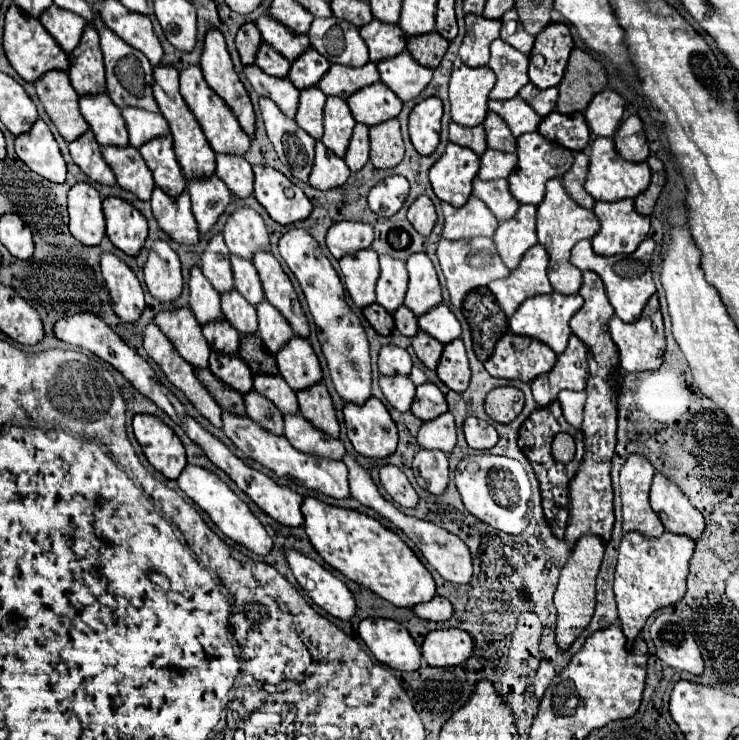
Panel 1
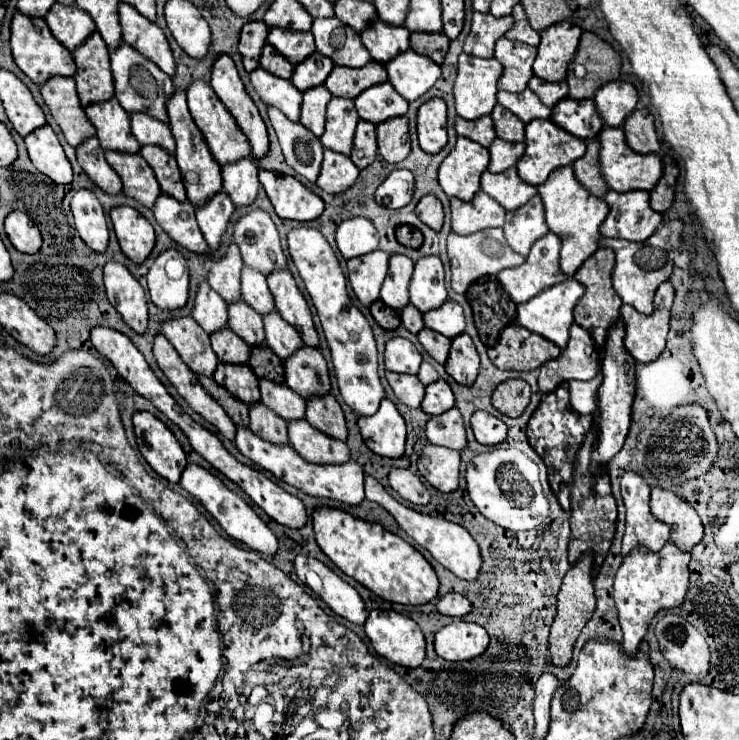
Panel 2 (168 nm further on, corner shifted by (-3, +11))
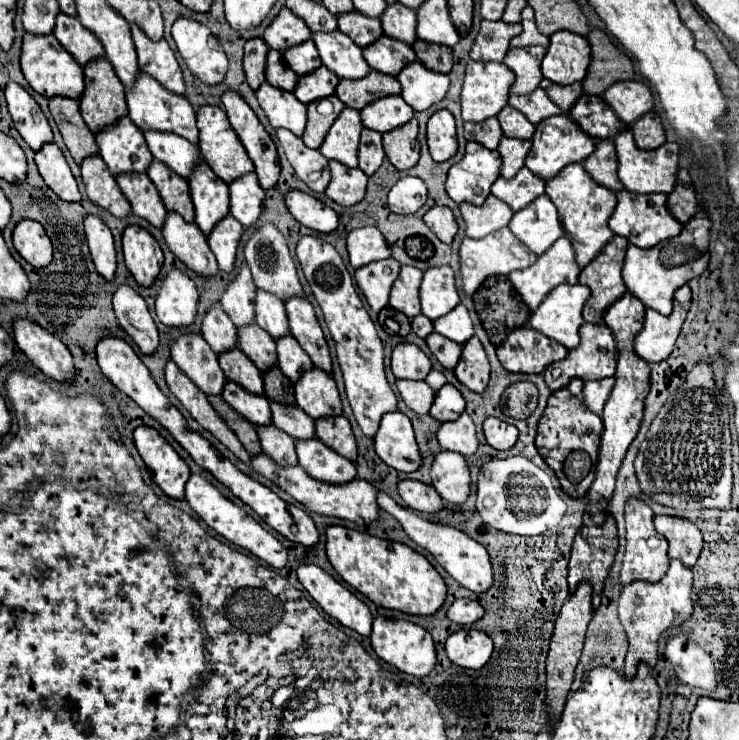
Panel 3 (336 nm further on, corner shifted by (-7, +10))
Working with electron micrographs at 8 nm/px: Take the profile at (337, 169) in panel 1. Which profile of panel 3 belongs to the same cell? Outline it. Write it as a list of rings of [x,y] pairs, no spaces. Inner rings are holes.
[[[330,162],[332,182],[326,188],[326,196],[340,206],[354,206],[366,194],[368,176],[360,168],[348,168],[340,162]]]

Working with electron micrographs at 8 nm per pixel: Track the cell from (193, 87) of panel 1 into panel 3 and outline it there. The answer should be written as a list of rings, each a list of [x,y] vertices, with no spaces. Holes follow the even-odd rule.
[[[202,106],[198,110],[198,130],[200,130],[200,142],[198,142],[198,148],[202,152],[202,158],[206,160],[206,164],[218,174],[220,180],[224,180],[226,184],[234,182],[236,178],[244,176],[244,174],[250,174],[254,172],[254,164],[252,160],[248,158],[244,146],[240,144],[236,132],[232,130],[228,118],[226,118],[226,112],[222,108],[216,108],[216,106]]]

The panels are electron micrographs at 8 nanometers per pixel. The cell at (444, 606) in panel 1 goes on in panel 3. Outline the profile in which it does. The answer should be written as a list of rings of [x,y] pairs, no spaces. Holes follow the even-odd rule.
[[[468,598],[454,600],[454,604],[448,610],[448,618],[460,626],[472,626],[482,616],[484,616],[484,608],[478,602],[468,600]]]

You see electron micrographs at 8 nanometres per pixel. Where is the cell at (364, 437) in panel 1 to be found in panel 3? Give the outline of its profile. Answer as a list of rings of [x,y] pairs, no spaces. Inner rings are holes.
[[[390,412],[382,418],[374,448],[376,454],[398,472],[414,472],[422,464],[412,424],[402,412]]]

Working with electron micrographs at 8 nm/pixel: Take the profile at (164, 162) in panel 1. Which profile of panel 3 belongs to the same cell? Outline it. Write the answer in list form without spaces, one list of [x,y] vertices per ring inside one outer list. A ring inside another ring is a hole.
[[[154,160],[148,168],[148,178],[154,182],[168,212],[178,212],[186,222],[194,222],[194,206],[190,198],[190,188],[184,178],[172,172],[162,162]]]

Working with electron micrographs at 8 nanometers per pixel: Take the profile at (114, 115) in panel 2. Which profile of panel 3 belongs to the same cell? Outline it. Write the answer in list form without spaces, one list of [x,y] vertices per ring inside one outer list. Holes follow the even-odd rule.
[[[128,116],[98,132],[96,142],[100,148],[100,158],[106,162],[112,176],[146,172],[154,160],[148,144],[144,142],[144,132],[136,128]]]

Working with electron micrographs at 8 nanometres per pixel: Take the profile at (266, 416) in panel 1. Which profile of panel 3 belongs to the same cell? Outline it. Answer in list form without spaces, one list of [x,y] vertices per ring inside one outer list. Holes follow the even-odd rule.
[[[258,426],[256,428],[264,454],[268,454],[280,466],[296,466],[296,450],[294,442],[288,434],[278,430],[276,426]]]

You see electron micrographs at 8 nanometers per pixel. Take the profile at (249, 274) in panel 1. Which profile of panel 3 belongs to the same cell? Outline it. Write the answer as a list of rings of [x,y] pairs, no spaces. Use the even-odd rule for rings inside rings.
[[[258,290],[256,294],[256,324],[266,330],[274,340],[290,334],[288,318],[284,302],[280,302],[274,294]]]

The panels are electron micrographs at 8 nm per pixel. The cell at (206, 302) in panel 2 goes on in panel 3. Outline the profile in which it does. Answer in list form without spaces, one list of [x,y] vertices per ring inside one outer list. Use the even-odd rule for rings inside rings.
[[[218,304],[208,310],[202,322],[202,336],[216,354],[228,352],[238,344],[238,328],[232,326],[232,320]]]

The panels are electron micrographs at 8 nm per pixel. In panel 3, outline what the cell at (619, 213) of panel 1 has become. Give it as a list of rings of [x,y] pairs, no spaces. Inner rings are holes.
[[[622,190],[616,196],[618,196],[618,206],[614,208],[614,214],[610,216],[610,228],[614,234],[628,238],[630,244],[638,248],[652,248],[658,242],[680,234],[682,224],[668,210],[666,194],[634,194],[634,192]]]

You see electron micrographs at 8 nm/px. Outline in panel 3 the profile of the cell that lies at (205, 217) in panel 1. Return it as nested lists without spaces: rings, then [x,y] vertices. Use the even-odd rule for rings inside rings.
[[[226,216],[208,236],[208,244],[222,272],[232,272],[234,262],[236,262],[236,248],[238,248],[242,234],[244,234],[242,224],[236,218]]]

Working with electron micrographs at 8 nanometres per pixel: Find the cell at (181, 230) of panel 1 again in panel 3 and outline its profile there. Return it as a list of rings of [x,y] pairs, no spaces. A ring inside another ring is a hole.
[[[168,212],[162,234],[172,254],[192,272],[200,276],[214,276],[218,272],[216,258],[196,224],[184,222],[176,212]]]

